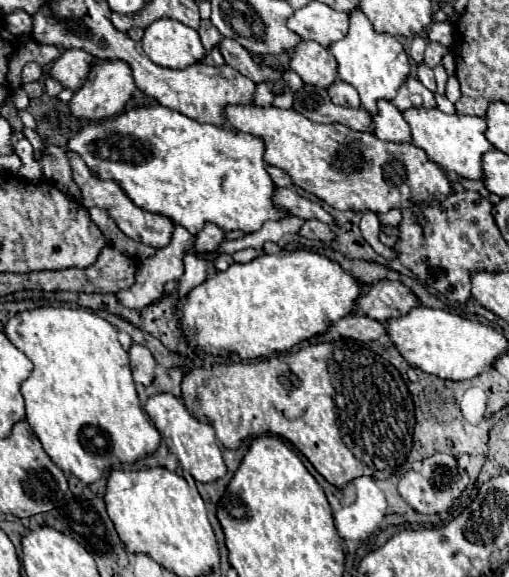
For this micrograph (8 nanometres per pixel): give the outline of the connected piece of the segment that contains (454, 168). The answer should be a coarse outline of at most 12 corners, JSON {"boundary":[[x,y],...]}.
{"boundary":[[403,112],[411,142],[445,172],[481,180],[493,150],[479,116]]}

